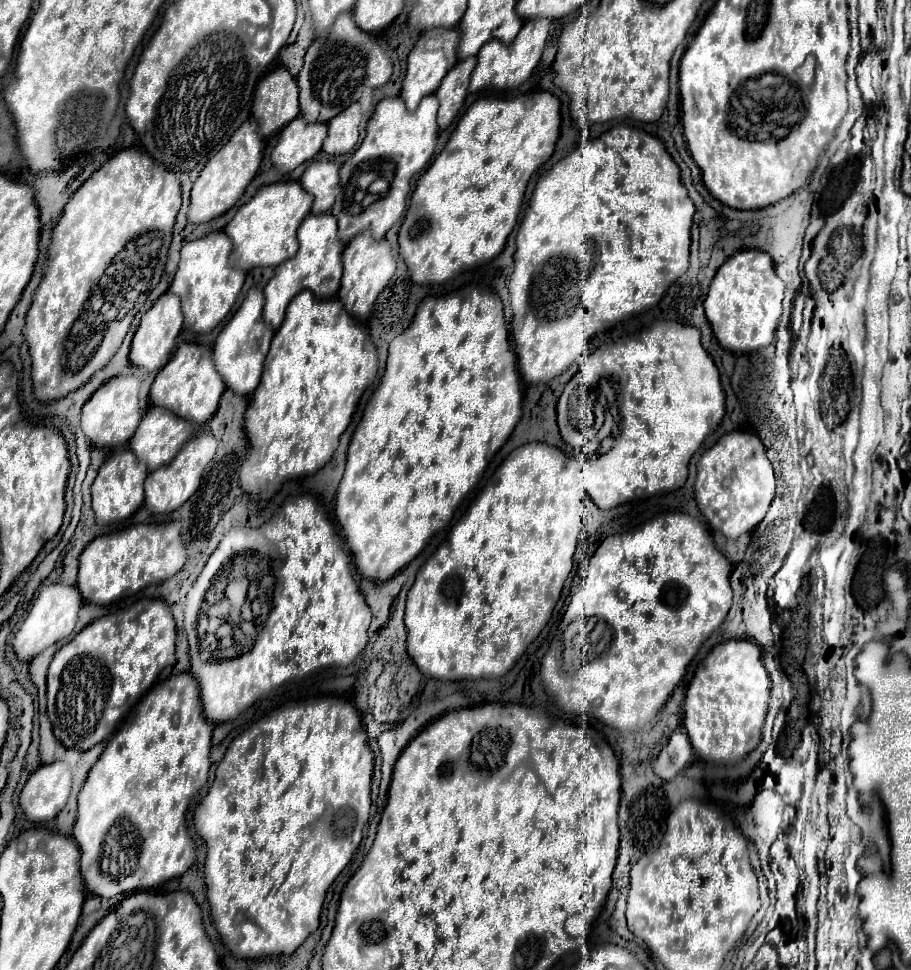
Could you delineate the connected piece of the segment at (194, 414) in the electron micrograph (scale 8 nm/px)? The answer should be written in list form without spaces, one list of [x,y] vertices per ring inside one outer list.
[[[182,344],[152,382],[150,400],[152,404],[168,408],[170,412],[176,412],[176,416],[184,416],[184,420],[192,420],[192,424],[200,426],[214,416],[222,392],[224,382],[212,364],[212,350],[202,344]]]

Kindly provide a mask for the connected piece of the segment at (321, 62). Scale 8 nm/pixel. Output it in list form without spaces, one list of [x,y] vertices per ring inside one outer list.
[[[344,12],[336,18],[328,38],[314,40],[306,52],[304,66],[298,74],[300,88],[300,116],[312,122],[328,122],[350,104],[354,104],[366,88],[384,86],[392,76],[392,62],[378,42],[362,32],[352,12]]]

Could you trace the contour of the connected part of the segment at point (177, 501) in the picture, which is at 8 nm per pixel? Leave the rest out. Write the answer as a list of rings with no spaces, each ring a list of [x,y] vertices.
[[[208,432],[192,436],[192,440],[188,440],[188,444],[184,444],[180,454],[170,464],[166,464],[164,468],[158,468],[156,472],[152,472],[148,476],[148,480],[144,484],[144,490],[146,490],[144,506],[154,514],[170,514],[170,512],[178,510],[200,486],[202,472],[208,466],[208,462],[214,458],[216,446],[218,446],[218,440]]]

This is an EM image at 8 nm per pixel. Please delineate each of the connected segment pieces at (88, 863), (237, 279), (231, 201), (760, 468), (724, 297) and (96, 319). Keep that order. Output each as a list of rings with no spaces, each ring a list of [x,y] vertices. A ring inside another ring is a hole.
[[[182,672],[176,676],[170,676],[166,682],[156,684],[154,688],[148,690],[148,694],[136,704],[136,708],[132,708],[132,712],[128,712],[122,728],[110,738],[110,742],[106,744],[102,756],[96,760],[96,764],[92,766],[92,770],[88,772],[88,778],[78,794],[78,816],[76,816],[76,824],[72,830],[74,840],[78,842],[80,850],[82,850],[82,858],[80,858],[80,872],[86,884],[86,890],[104,898],[112,898],[116,894],[130,894],[130,892],[138,892],[138,890],[148,890],[154,888],[166,880],[178,878],[182,876],[188,866],[194,860],[196,854],[196,846],[186,830],[186,812],[190,806],[190,800],[200,792],[200,788],[206,784],[208,778],[208,768],[210,768],[210,738],[212,738],[212,724],[204,718],[202,712],[202,704],[200,704],[200,686],[198,680],[190,674],[190,672]]]
[[[212,232],[204,238],[186,242],[182,246],[182,258],[176,270],[176,276],[170,284],[170,292],[180,296],[184,308],[184,328],[192,332],[212,332],[232,310],[242,286],[246,272],[232,268],[228,264],[228,256],[232,250],[232,242],[224,232]]]
[[[246,120],[234,136],[228,140],[228,144],[216,152],[210,162],[202,168],[198,180],[192,186],[192,198],[188,208],[188,222],[190,224],[202,224],[216,216],[222,216],[226,210],[230,210],[244,194],[250,180],[256,176],[260,162],[262,162],[262,148],[264,138],[258,134],[258,126],[254,120]]]
[[[730,432],[730,434],[722,436],[708,452],[702,454],[702,458],[698,462],[698,478],[696,478],[694,490],[696,490],[698,508],[704,514],[706,522],[710,524],[712,530],[718,530],[726,538],[732,538],[732,540],[754,530],[760,524],[760,520],[766,516],[770,502],[774,498],[774,490],[776,490],[774,470],[772,470],[770,460],[766,458],[766,448],[764,448],[762,440],[750,432]]]
[[[742,250],[730,256],[716,272],[704,300],[706,318],[722,348],[732,352],[752,352],[766,348],[782,314],[784,282],[774,272],[772,258],[760,250]]]
[[[142,148],[120,150],[72,194],[54,228],[46,272],[34,292],[24,328],[32,358],[34,396],[40,402],[50,402],[78,390],[116,354],[134,314],[144,306],[148,292],[160,282],[180,202],[178,176],[156,164]]]

